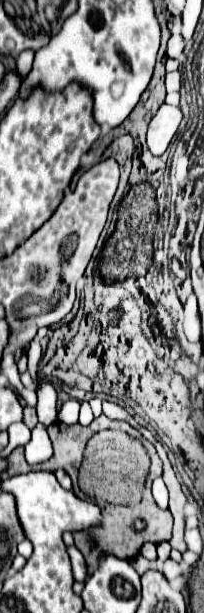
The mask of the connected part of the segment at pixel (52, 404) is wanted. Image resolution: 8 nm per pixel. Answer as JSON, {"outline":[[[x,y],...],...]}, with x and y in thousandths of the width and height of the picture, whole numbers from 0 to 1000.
{"outline":[[[137,607],[108,610],[108,626],[127,633],[167,633],[186,643],[186,685],[216,695],[255,695],[284,685],[284,669],[275,669],[275,656],[284,656],[284,639],[245,623],[216,620],[167,620]]]}

